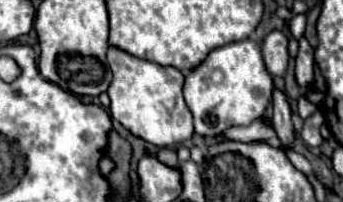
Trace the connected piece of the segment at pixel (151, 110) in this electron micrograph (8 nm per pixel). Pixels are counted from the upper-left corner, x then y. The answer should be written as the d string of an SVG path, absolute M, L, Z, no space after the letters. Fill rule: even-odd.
M116 47L108 49L108 65L114 75L108 87L112 101L110 115L134 137L140 137L156 147L176 147L194 135L192 113L182 97L184 75L178 69L138 59Z

